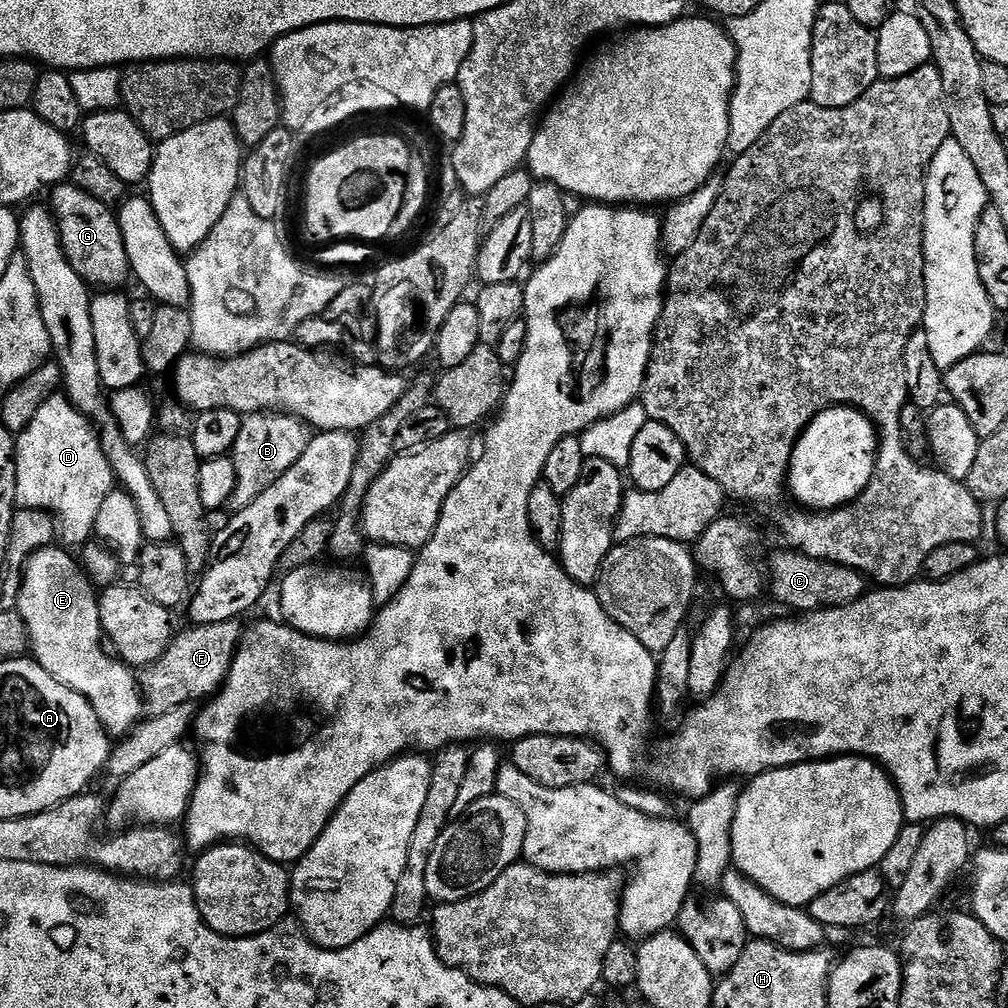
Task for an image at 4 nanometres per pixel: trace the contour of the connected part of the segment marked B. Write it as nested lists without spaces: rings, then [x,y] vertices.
[[[253,412],[242,419],[242,430],[238,430],[238,442],[231,450],[236,486],[232,490],[230,501],[233,509],[250,506],[264,490],[288,470],[303,456],[313,433],[309,425],[297,416],[286,416],[283,412]]]

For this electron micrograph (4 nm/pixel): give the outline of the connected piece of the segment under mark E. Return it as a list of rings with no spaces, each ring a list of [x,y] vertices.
[[[59,547],[43,548],[29,558],[15,611],[20,613],[22,622],[26,622],[30,652],[36,663],[46,670],[46,674],[58,678],[62,686],[78,690],[78,694],[92,703],[94,714],[98,714],[109,737],[123,738],[142,719],[137,677],[129,665],[102,654],[97,589],[81,561],[77,557],[75,560],[71,551]]]

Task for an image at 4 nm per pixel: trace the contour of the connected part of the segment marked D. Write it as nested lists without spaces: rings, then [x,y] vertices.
[[[57,394],[30,418],[30,426],[15,441],[17,505],[50,513],[56,521],[59,539],[64,539],[69,549],[89,543],[102,502],[114,489],[112,467],[91,419],[81,414],[67,396]]]

